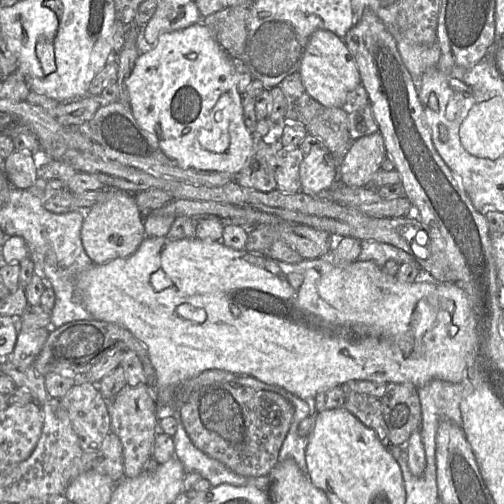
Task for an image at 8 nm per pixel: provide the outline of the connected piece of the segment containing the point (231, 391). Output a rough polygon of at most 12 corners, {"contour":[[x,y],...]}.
{"contour":[[214,383],[179,417],[192,444],[246,478],[278,464],[294,408]]}

